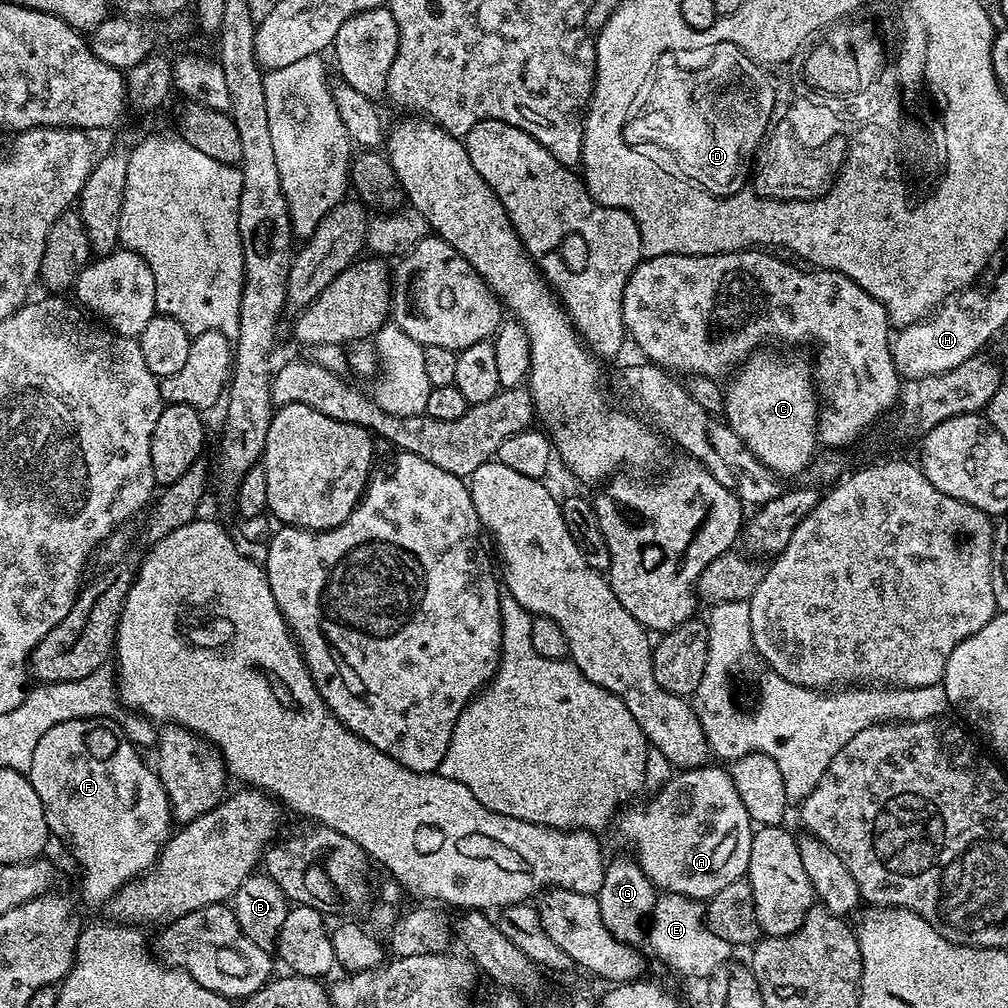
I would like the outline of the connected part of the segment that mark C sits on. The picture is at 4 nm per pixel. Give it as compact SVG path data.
M768 350L753 352L735 369L726 384L722 414L734 434L770 471L789 478L798 475L808 463L809 467L817 455L821 401L809 361L807 364L792 356L764 351Z

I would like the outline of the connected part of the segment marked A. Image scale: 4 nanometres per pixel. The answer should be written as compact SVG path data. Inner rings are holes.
M712 767L677 771L655 792L649 804L633 803L619 813L621 838L636 851L636 863L661 893L707 902L711 896L718 894L718 890L722 890L722 886L730 886L730 882L747 873L754 825L746 806L742 806L742 798L738 798L738 790L734 790L731 775L725 769L723 772Z

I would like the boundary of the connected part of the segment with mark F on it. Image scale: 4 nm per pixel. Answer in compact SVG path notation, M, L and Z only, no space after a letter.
M109 717L86 720L74 719L70 722L64 722L58 727L51 727L50 730L46 730L46 734L42 734L42 738L38 738L38 746L34 746L34 762L30 762L30 770L26 774L27 778L34 786L34 791L38 793L38 798L42 802L42 810L46 814L46 826L49 833L55 839L56 837L61 838L70 848L75 860L83 867L80 892L83 900L90 906L100 905L101 907L105 905L121 886L127 884L132 879L136 879L141 872L148 871L160 855L165 841L172 832L174 821L171 816L169 798L161 784L160 776L157 775L151 765L146 766L139 755L141 756L141 753L135 748L135 745L132 745L125 738L119 723Z

